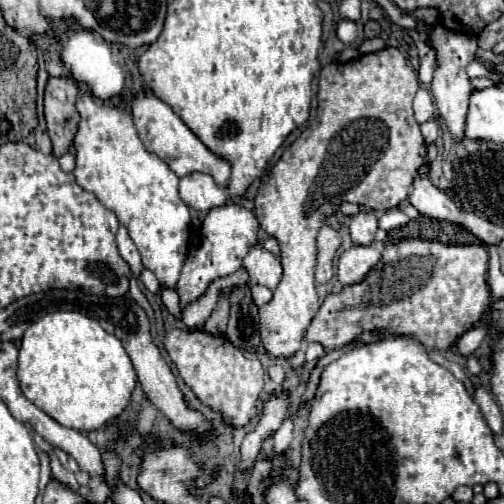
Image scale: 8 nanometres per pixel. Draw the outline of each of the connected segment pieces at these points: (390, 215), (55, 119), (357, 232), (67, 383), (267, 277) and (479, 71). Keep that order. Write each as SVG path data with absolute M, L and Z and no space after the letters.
M399 208L395 210L387 210L381 218L379 218L379 226L385 230L393 230L397 226L405 226L409 222L409 216L403 214Z
M49 78L45 88L45 120L53 142L53 156L57 158L67 154L77 134L81 120L75 108L77 94L77 84L67 78Z
M361 210L353 220L351 220L351 240L355 246L369 246L375 242L375 232L377 232L377 216L371 210Z
M69 310L45 314L39 322L33 322L27 328L19 348L17 374L19 374L19 384L23 394L35 406L51 414L51 418L55 418L61 426L75 428L81 432L97 430L105 426L109 420L117 418L131 402L137 384L137 372L121 340L115 334L107 332L95 318L89 318L81 312L69 312Z
M251 248L243 258L243 266L249 272L251 284L261 284L267 288L275 288L281 280L281 262L277 256L263 248Z
M473 60L473 62L467 66L467 76L469 76L469 78L487 76L487 78L493 78L493 80L497 80L497 82L499 82L499 76L495 76L495 74L493 74L493 70L489 70L487 66L483 66L483 64L481 64L481 62L477 62L477 60Z

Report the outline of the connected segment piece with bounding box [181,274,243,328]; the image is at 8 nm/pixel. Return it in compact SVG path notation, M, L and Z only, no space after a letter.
M223 276L213 280L207 290L203 292L203 296L199 296L195 302L189 302L187 306L181 308L181 320L187 324L187 328L195 328L195 326L203 326L203 322L209 318L211 310L215 308L215 302L219 298L219 290L227 290L231 292L231 286L239 286L239 282L243 280L243 276Z

